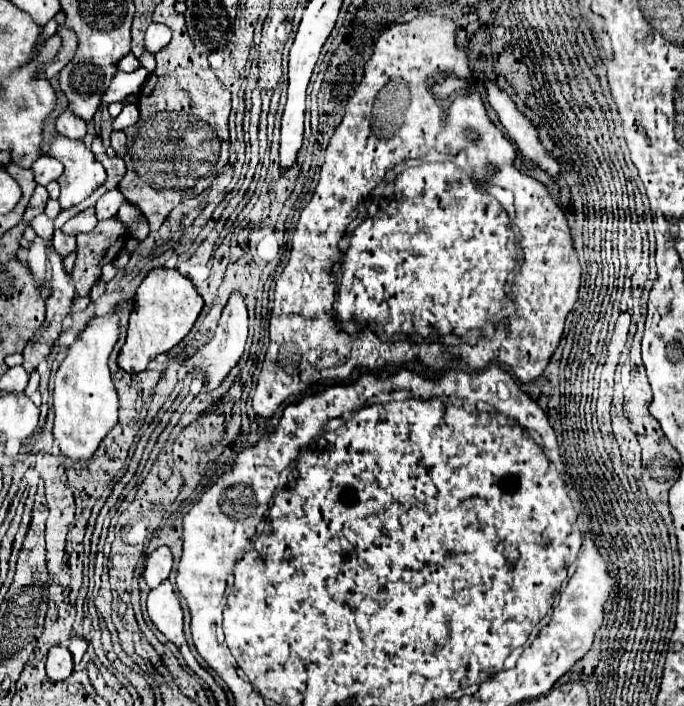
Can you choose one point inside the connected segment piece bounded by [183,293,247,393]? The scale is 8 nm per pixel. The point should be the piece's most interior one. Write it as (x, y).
(216, 358)

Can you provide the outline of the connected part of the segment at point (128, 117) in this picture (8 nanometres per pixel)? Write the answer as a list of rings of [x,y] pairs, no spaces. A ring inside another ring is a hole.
[[[125,105],[123,111],[119,113],[119,117],[113,119],[113,129],[115,131],[123,131],[125,127],[129,125],[135,125],[139,119],[139,111],[137,111],[137,105]]]

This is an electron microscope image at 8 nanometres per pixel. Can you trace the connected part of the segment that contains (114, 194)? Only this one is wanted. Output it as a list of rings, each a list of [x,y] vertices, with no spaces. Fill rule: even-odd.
[[[111,189],[105,195],[99,197],[99,201],[95,203],[95,211],[97,211],[97,219],[111,219],[117,215],[119,207],[125,203],[125,197],[121,195],[119,189]]]

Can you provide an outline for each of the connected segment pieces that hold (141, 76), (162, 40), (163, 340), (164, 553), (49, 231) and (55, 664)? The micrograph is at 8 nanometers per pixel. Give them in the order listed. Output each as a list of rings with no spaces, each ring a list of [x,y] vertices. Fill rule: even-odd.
[[[139,67],[139,69],[133,71],[133,73],[123,73],[123,71],[119,71],[119,73],[113,77],[113,81],[111,81],[111,85],[107,87],[107,91],[103,93],[101,105],[107,107],[107,105],[111,105],[111,103],[115,103],[115,101],[123,101],[129,93],[139,93],[139,89],[143,87],[147,75],[149,75],[149,71],[143,69],[143,67]]]
[[[151,23],[145,31],[143,45],[145,45],[145,51],[155,55],[161,49],[165,49],[169,45],[169,41],[171,41],[171,29],[163,23]]]
[[[153,269],[137,289],[133,313],[129,317],[127,341],[119,351],[117,365],[127,373],[139,373],[159,353],[173,349],[193,327],[203,309],[203,299],[195,285],[177,269]]]
[[[159,547],[153,553],[149,553],[145,561],[145,569],[143,569],[143,579],[147,587],[153,589],[161,581],[165,581],[171,573],[171,567],[173,567],[173,557],[167,547]]]
[[[45,213],[37,215],[33,221],[31,221],[31,227],[35,229],[35,233],[43,239],[51,239],[53,237],[53,219],[49,219]]]
[[[61,645],[51,647],[49,655],[47,655],[45,669],[47,669],[49,679],[55,679],[55,681],[67,679],[73,673],[73,657],[71,657],[69,649],[65,649]]]

